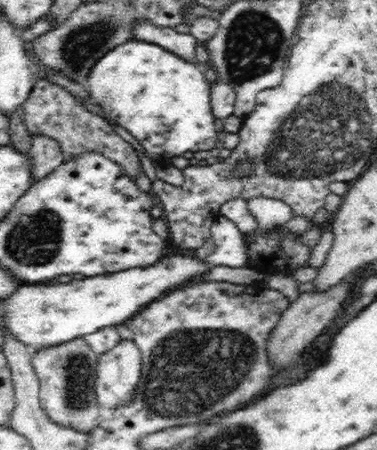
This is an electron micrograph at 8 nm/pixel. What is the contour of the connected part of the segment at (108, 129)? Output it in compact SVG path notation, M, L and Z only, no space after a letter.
M38 79L19 112L31 138L47 136L57 141L65 162L69 162L73 153L81 153L81 149L101 149L101 153L109 153L113 161L121 161L121 165L125 165L129 173L137 173L138 177L143 172L138 153L119 136L113 124L89 111L77 97L55 82Z

